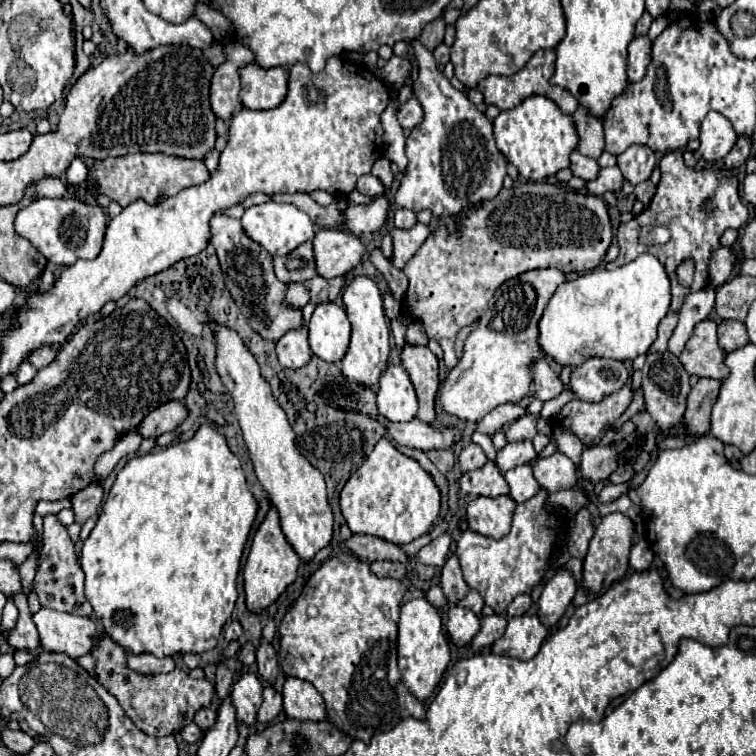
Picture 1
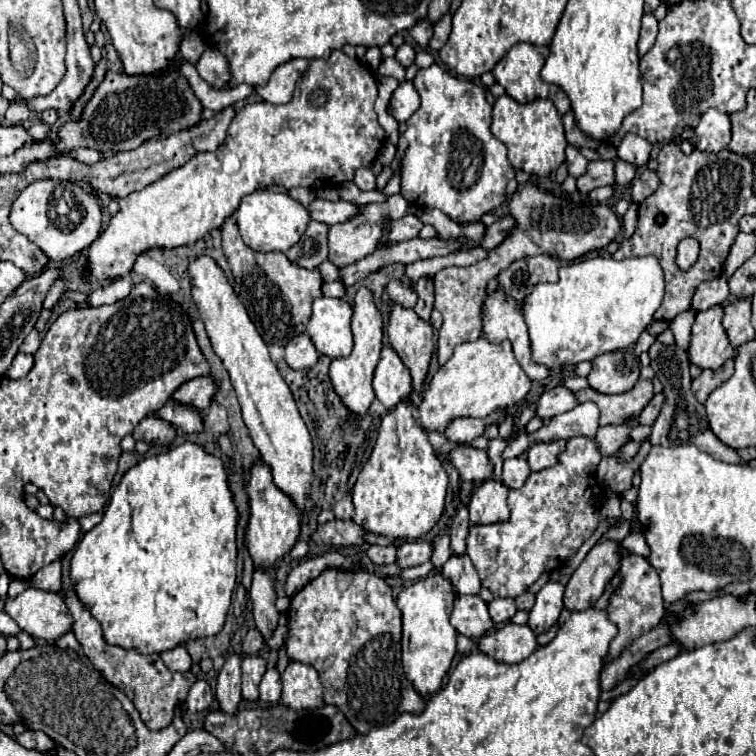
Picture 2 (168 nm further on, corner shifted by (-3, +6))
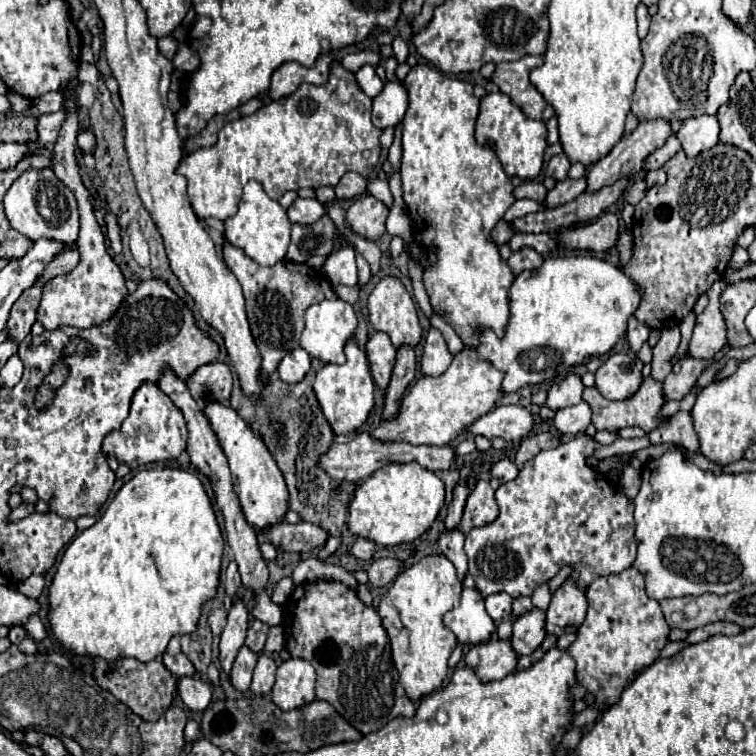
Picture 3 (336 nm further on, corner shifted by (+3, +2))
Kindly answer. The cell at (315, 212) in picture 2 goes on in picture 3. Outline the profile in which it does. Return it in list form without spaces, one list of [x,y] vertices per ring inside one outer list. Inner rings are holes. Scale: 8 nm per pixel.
[[[295,199],[287,209],[289,219],[299,225],[313,225],[325,215],[325,207],[317,199]]]

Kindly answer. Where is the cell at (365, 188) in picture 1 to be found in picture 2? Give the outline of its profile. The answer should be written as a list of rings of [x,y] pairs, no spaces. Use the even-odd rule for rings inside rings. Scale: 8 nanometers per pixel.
[[[363,167],[363,169],[355,171],[353,183],[355,183],[361,191],[371,191],[371,189],[375,189],[375,175],[373,175],[371,169],[365,169],[365,167]]]

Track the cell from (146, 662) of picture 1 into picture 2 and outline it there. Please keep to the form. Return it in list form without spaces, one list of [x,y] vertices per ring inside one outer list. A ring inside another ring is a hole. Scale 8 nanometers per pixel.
[[[177,645],[171,651],[163,651],[161,659],[171,671],[189,671],[193,665],[193,661],[191,661],[191,657],[183,645]]]

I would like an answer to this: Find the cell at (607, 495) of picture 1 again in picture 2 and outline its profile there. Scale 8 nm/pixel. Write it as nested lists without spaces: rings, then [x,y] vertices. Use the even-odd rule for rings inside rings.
[[[655,341],[649,349],[649,357],[651,357],[651,367],[655,371],[655,375],[661,379],[663,383],[663,391],[667,395],[667,401],[657,417],[657,421],[653,423],[653,433],[651,433],[651,443],[653,445],[663,445],[663,447],[675,447],[675,445],[695,445],[701,451],[707,451],[713,459],[719,459],[723,463],[745,463],[739,453],[731,447],[727,447],[725,443],[721,443],[709,423],[707,423],[707,415],[705,415],[705,407],[695,399],[693,391],[691,391],[691,377],[689,377],[689,359],[687,353],[683,349],[679,349],[677,345],[663,345],[659,341]]]

